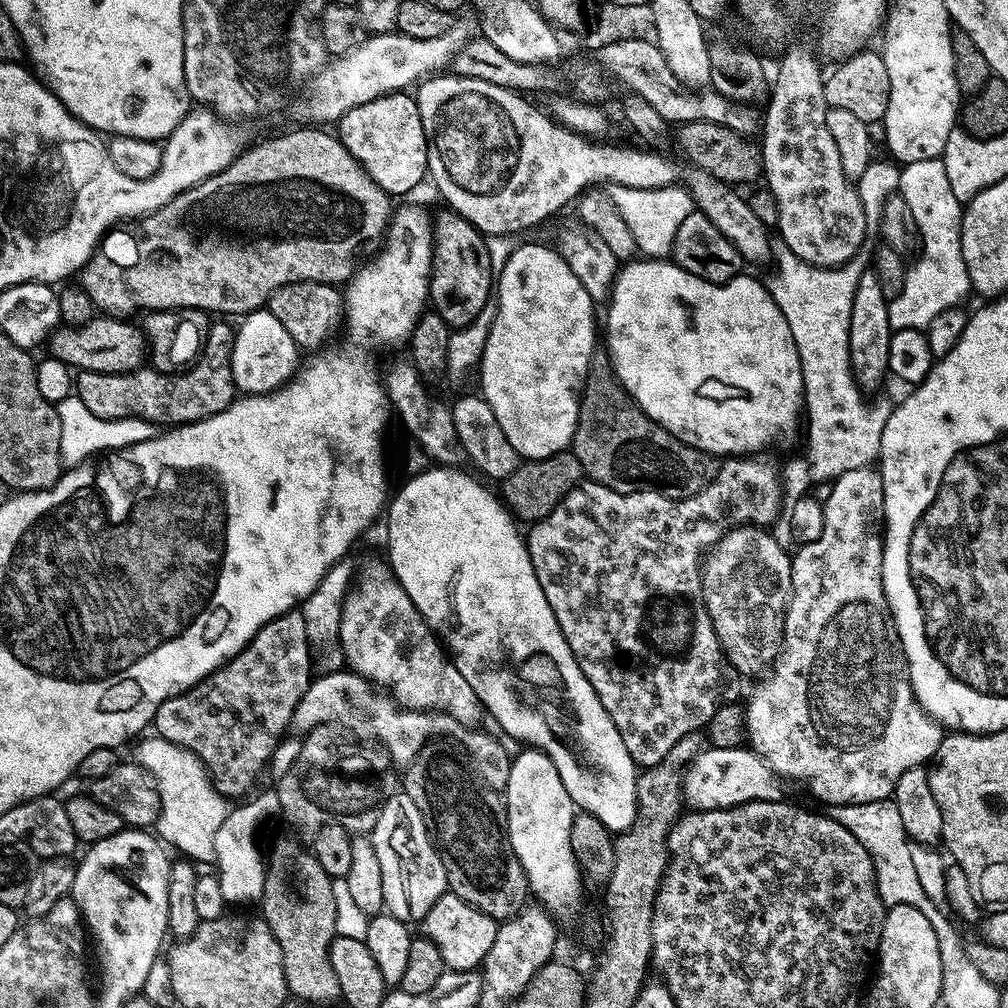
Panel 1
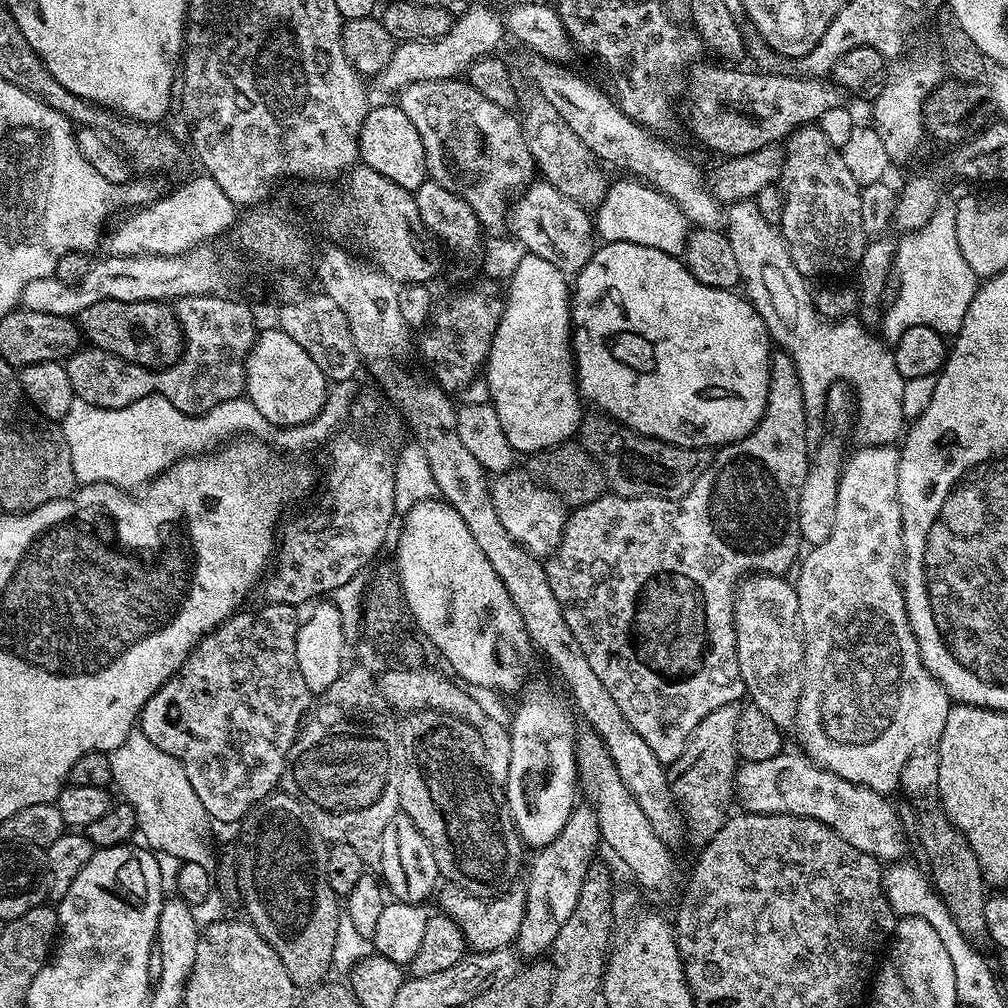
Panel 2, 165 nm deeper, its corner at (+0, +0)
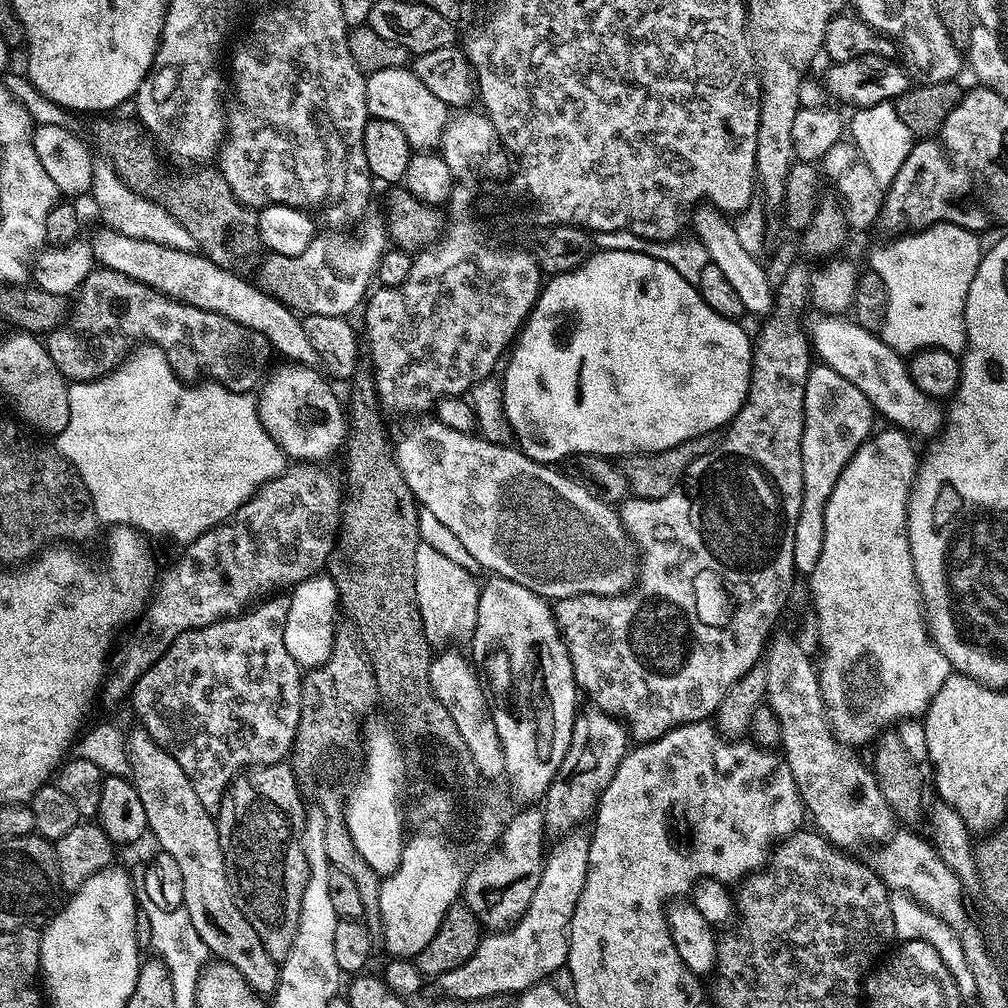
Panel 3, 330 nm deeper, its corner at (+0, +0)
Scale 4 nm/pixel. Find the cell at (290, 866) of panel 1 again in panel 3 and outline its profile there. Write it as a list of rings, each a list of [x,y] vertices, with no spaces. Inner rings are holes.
[[[288,762],[261,764],[240,773],[220,803],[218,823],[222,854],[228,871],[228,881],[236,893],[242,914],[254,926],[262,946],[274,961],[281,962],[290,954],[295,932],[299,926],[302,910],[303,891],[306,890],[308,862],[303,853],[303,830],[305,827],[306,805],[300,801],[300,788]]]

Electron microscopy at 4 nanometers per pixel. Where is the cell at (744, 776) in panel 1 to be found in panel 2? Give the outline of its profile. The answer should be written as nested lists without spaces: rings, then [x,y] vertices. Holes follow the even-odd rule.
[[[784,750],[780,755],[766,759],[766,761],[743,761],[737,767],[734,779],[734,796],[737,801],[744,803],[744,812],[770,812],[790,814],[791,816],[805,816],[811,820],[822,822],[832,828],[850,846],[862,850],[866,854],[876,857],[881,862],[896,862],[901,859],[904,852],[904,839],[906,833],[900,824],[897,805],[891,804],[889,797],[883,792],[875,792],[866,786],[858,786],[854,782],[846,782],[846,778],[838,778],[830,770],[812,763],[807,756]]]

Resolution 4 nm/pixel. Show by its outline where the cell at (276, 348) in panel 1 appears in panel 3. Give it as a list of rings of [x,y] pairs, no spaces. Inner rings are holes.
[[[282,363],[280,369],[275,372],[275,370],[269,371],[267,373],[266,379],[259,385],[258,388],[258,399],[256,402],[256,413],[260,415],[260,421],[265,430],[270,434],[270,438],[274,438],[276,445],[284,452],[285,457],[291,458],[296,462],[322,462],[326,460],[326,456],[332,455],[334,452],[342,448],[342,445],[346,440],[346,408],[340,405],[340,400],[336,397],[336,392],[319,376],[317,369],[315,367],[308,367],[302,363]]]

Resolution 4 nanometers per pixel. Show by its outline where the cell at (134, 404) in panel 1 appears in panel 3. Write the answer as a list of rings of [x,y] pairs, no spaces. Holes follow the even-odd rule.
[[[100,266],[89,273],[78,289],[79,296],[80,301],[77,304],[75,301],[67,323],[46,336],[46,347],[50,358],[54,358],[54,366],[58,366],[69,382],[85,384],[111,377],[137,345],[148,342],[148,332],[156,332],[164,344],[180,344],[180,352],[184,352],[188,360],[196,360],[196,364],[208,360],[212,382],[232,392],[252,392],[269,371],[268,359],[273,358],[274,351],[267,338],[257,330],[239,325],[222,314],[187,304],[184,308],[172,308],[172,312],[180,312],[180,320],[192,320],[196,336],[192,336],[192,340],[188,340],[188,336],[180,340],[180,332],[172,336],[164,324],[156,324],[156,320],[164,320],[164,312],[160,312],[160,316],[140,316],[140,304],[144,304],[144,300],[156,300],[156,304],[160,304],[163,293],[151,291],[146,285],[114,269]]]

